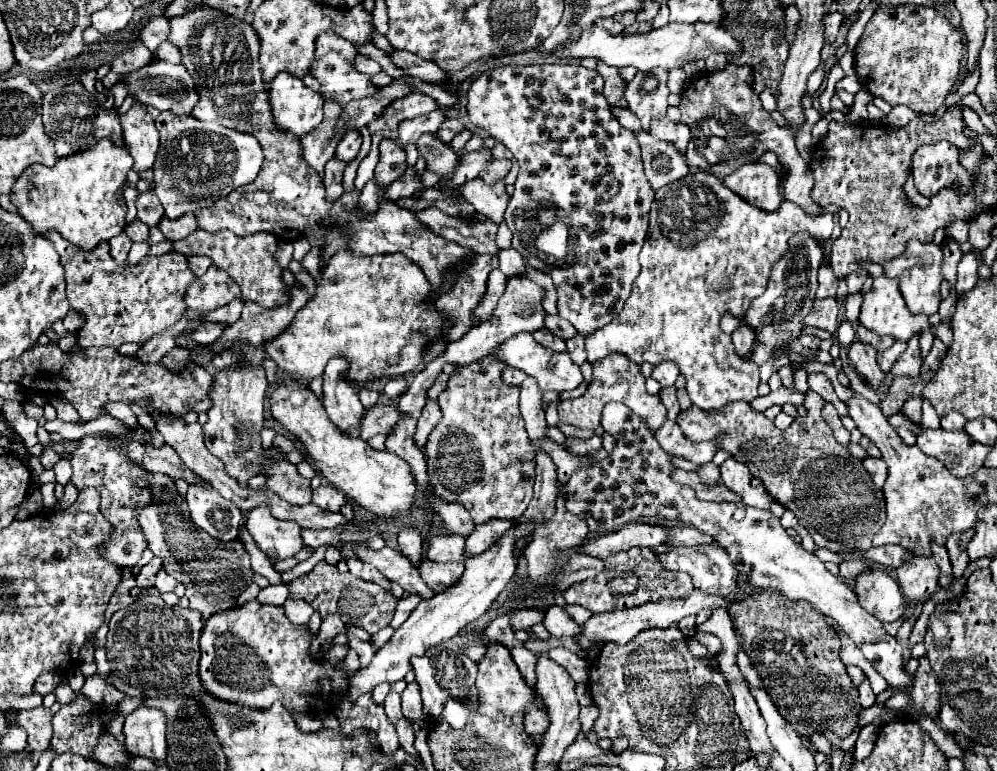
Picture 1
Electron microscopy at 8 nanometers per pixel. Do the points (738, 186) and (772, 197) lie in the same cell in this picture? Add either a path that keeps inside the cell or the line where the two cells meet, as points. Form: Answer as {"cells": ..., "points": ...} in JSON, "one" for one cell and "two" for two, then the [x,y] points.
{"cells":"one","points":[[745,183],[760,195]]}

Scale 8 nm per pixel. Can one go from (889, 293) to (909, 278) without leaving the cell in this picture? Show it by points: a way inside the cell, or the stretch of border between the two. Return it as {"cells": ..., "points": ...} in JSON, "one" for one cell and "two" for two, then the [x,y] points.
{"cells":"two","points":[[884,275],[889,278],[898,279],[900,293],[904,297],[906,307],[908,307],[913,315],[924,314],[929,317]]}

